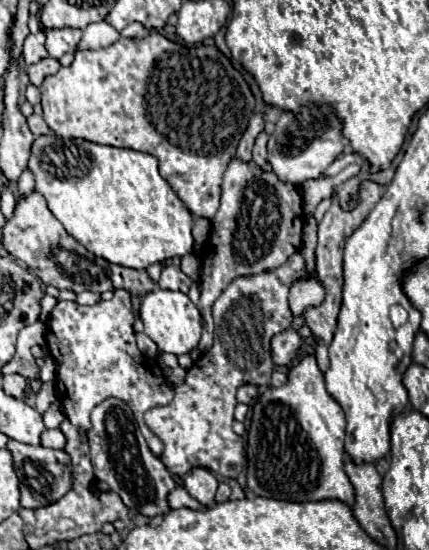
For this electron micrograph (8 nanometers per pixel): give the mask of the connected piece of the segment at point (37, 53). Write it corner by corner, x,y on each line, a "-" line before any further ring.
43,30
35,32
35,34
29,34
25,38
25,44
23,44
23,58
25,58
25,64
31,66
43,58
47,58
47,50
45,50
45,34

